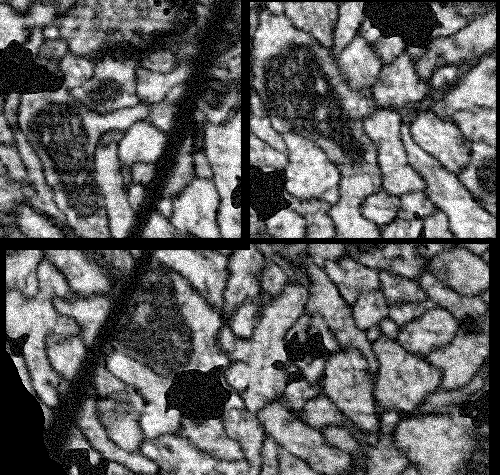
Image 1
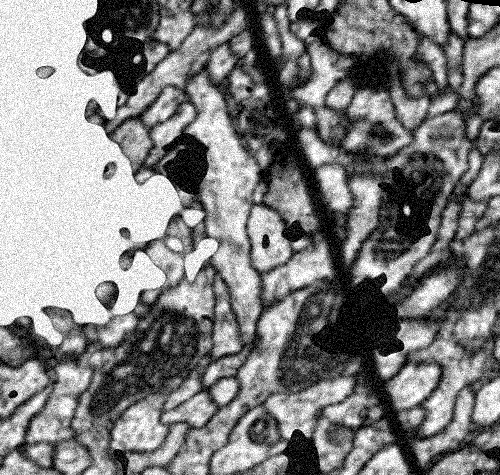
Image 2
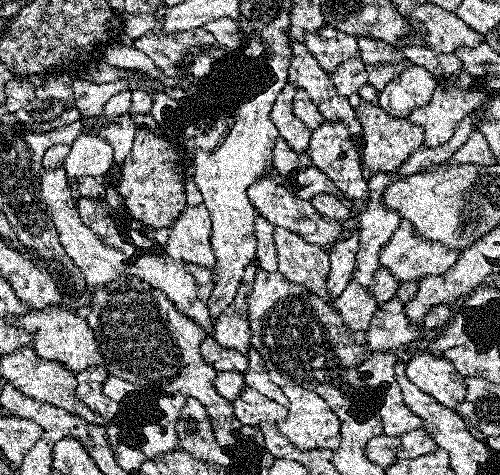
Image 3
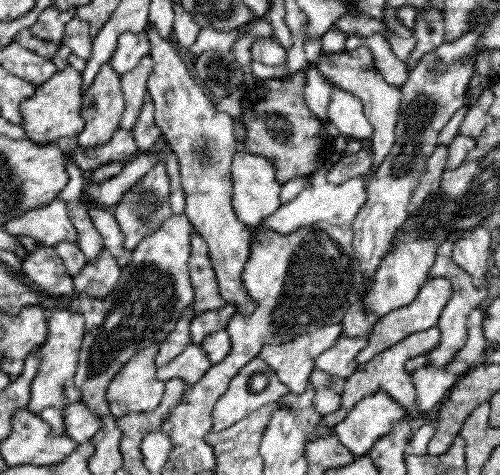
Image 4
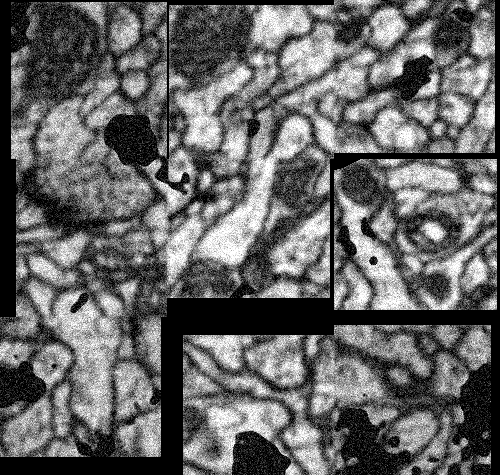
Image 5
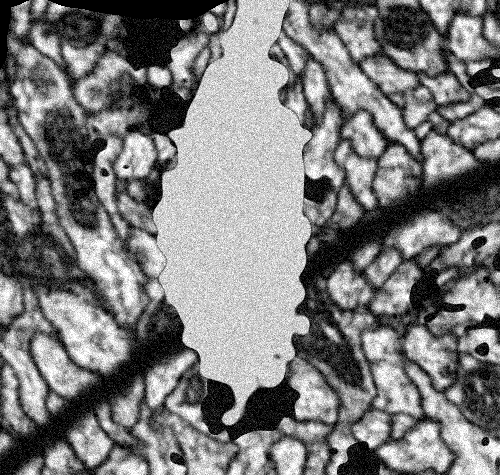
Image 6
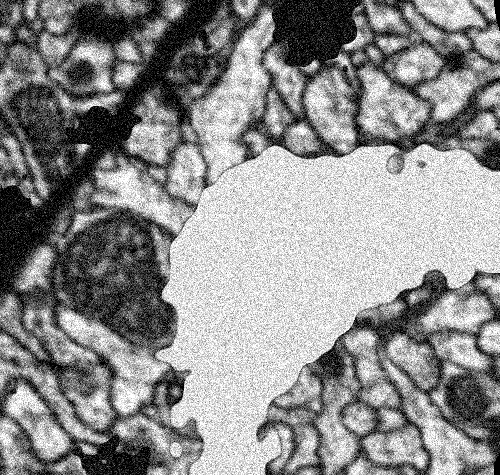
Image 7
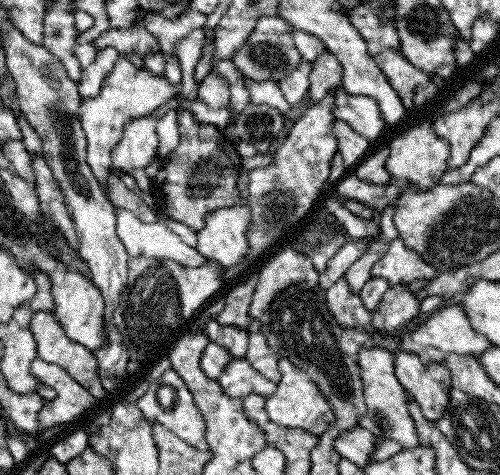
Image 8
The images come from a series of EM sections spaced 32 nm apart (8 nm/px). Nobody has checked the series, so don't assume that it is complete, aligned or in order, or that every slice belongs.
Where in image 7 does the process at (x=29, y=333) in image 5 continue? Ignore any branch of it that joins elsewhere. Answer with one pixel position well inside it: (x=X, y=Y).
(x=278, y=117)

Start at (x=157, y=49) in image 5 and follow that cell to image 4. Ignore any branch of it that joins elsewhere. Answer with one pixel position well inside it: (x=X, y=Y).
(x=210, y=321)

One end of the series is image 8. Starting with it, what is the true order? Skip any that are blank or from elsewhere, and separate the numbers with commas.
8, 4, 6, 2, 7, 1, 3, 5

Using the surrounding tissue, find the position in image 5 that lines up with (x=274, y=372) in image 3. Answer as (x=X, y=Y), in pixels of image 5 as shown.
(x=89, y=80)

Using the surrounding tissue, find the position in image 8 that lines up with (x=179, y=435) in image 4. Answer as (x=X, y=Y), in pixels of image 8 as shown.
(x=242, y=450)

